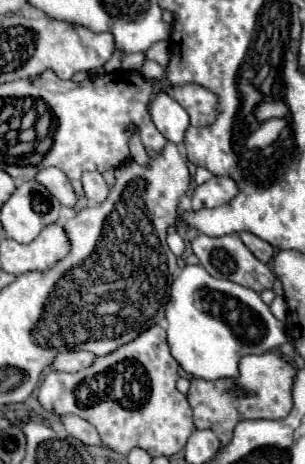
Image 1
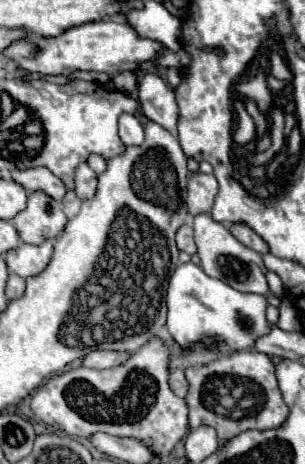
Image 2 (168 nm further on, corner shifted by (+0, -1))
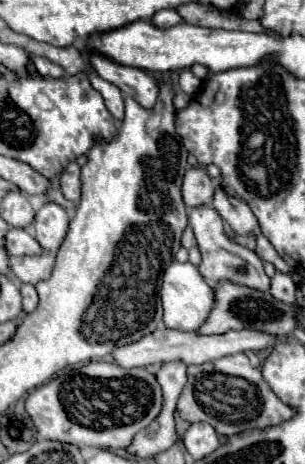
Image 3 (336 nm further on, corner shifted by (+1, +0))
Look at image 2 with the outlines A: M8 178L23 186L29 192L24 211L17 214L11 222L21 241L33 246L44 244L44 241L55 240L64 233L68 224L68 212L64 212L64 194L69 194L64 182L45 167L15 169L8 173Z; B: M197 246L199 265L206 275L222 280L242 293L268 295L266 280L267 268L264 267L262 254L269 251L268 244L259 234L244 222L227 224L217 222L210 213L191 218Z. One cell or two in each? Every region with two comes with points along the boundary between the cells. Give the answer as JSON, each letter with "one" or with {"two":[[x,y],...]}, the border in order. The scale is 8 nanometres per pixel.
{"A":{"two":[[29,193],[38,190],[63,202]]},"B":{"two":[[228,226],[229,230],[242,243],[261,255]]}}

